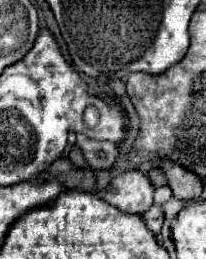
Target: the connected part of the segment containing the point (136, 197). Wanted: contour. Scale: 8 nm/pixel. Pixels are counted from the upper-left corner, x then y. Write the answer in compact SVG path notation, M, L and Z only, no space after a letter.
M124 171L112 179L100 197L126 213L142 215L154 205L154 185L142 171Z

